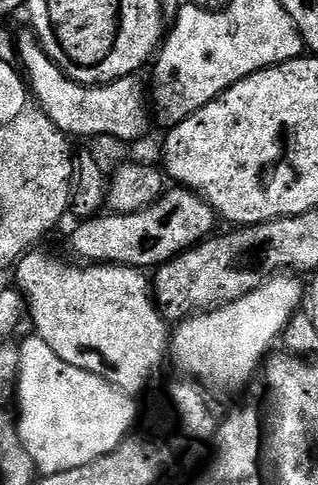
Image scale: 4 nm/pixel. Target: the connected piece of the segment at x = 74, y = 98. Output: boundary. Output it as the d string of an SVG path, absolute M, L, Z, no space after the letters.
M25 28L18 36L18 56L19 63L29 85L32 87L33 97L40 108L47 114L52 122L63 132L63 134L75 138L75 136L88 136L95 138L97 136L112 136L127 144L142 139L152 127L152 114L146 95L146 88L139 83L141 77L124 76L122 79L116 79L112 84L102 84L99 86L81 85L68 78L56 63L45 54L44 48L41 48L40 41L35 32Z

